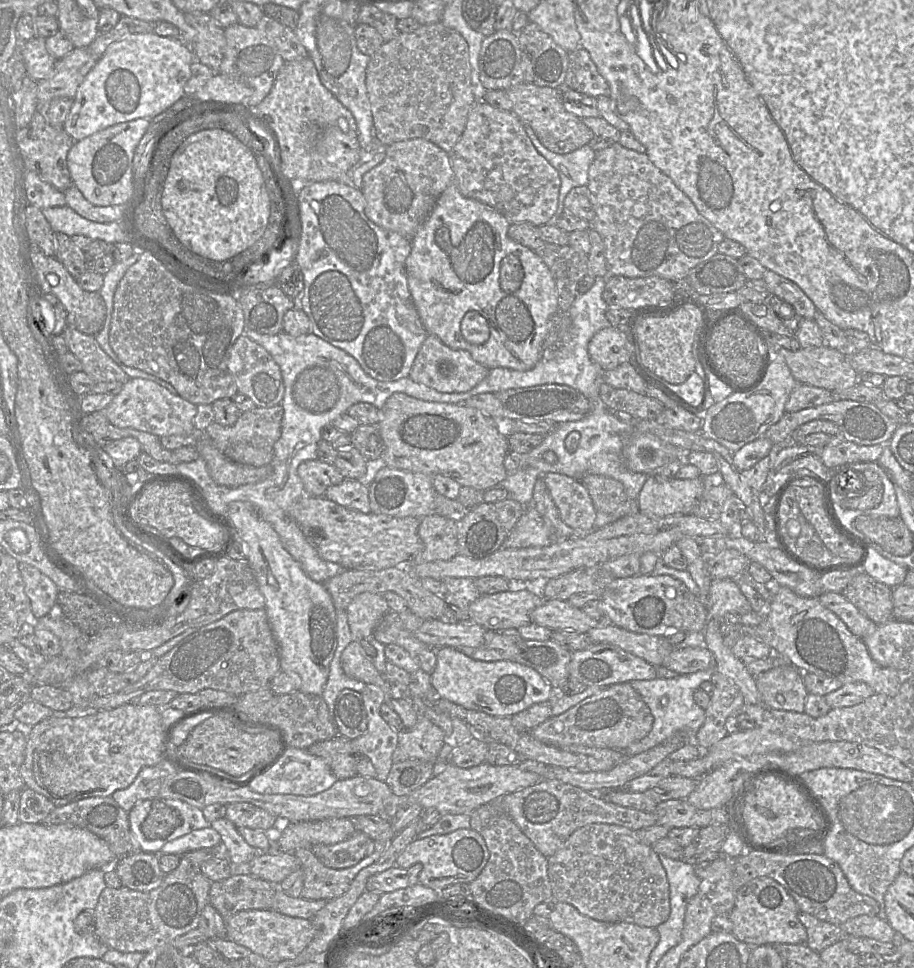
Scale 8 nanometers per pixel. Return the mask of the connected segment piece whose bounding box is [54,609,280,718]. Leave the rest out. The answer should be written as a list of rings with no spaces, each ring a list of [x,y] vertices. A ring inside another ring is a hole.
[[[239,609],[215,622],[198,628],[193,634],[183,639],[169,652],[158,658],[158,661],[148,673],[136,683],[114,694],[107,696],[95,695],[91,702],[91,707],[77,707],[73,705],[72,708],[65,711],[54,711],[54,716],[59,718],[81,717],[103,709],[114,709],[130,703],[134,698],[146,692],[154,690],[173,690],[178,694],[192,694],[210,688],[225,691],[240,697],[246,693],[256,692],[260,689],[270,687],[272,679],[279,671],[278,646],[268,623],[265,609]]]

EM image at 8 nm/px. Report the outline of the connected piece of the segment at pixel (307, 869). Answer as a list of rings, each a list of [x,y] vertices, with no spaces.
[[[374,841],[374,850],[358,864],[333,869],[325,866],[315,856],[311,848],[300,848],[294,855],[300,861],[304,872],[304,886],[301,897],[307,900],[332,900],[343,895],[350,887],[357,874],[373,864],[387,849],[389,842]]]

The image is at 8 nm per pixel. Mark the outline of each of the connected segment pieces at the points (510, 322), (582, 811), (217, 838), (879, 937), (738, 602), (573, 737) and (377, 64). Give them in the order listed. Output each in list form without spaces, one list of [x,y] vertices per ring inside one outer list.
[[[453,176],[451,184],[438,197],[433,210],[411,238],[411,251],[405,260],[405,271],[413,304],[428,334],[437,336],[451,349],[468,351],[476,362],[489,370],[502,367],[526,371],[533,368],[543,354],[543,343],[551,331],[551,321],[559,313],[558,291],[549,268],[537,253],[508,236],[510,225],[506,217],[497,210],[478,200],[464,197]]]
[[[543,779],[539,783],[519,789],[501,798],[501,806],[547,858],[562,847],[569,836],[578,828],[591,823],[614,824],[633,831],[656,825],[653,812],[613,804],[598,793],[590,793],[558,779]]]
[[[207,827],[167,843],[159,854],[182,856],[191,851],[215,847],[221,841],[221,835],[212,827]]]
[[[877,915],[857,916],[844,922],[841,928],[847,935],[867,937],[880,942],[892,942],[896,933],[886,920]]]
[[[733,579],[712,580],[705,603],[711,618],[720,621],[726,613],[739,616],[752,611],[751,605]]]
[[[619,683],[619,684],[613,684],[609,686],[605,686],[602,691],[600,691],[597,694],[594,694],[585,700],[581,701],[577,705],[573,706],[566,712],[558,715],[558,716],[552,716],[548,718],[544,723],[532,728],[529,732],[530,734],[537,740],[552,746],[570,746],[570,745],[583,745],[587,747],[594,747],[594,748],[610,748],[614,750],[624,751],[633,743],[638,742],[642,740],[644,737],[646,737],[649,732],[651,731],[653,727],[654,717],[647,706],[647,704],[644,702],[642,696],[631,686],[630,683]]]
[[[441,22],[424,24],[413,32],[400,32],[370,57],[366,88],[378,140],[389,146],[404,140],[424,139],[450,153],[476,103],[465,39]]]

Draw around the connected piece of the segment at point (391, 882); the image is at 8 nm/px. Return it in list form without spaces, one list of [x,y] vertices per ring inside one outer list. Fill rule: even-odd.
[[[416,863],[409,868],[393,866],[381,873],[371,876],[366,882],[366,890],[378,893],[393,892],[418,883],[422,864]]]

